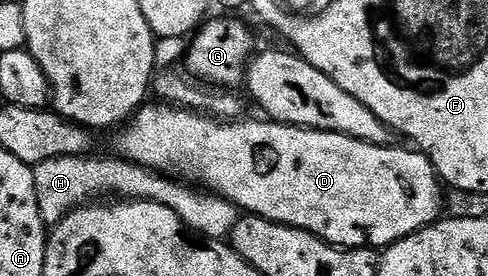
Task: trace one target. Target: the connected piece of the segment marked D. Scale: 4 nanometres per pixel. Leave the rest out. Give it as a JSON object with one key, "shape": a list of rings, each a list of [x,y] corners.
{"shape":[[[146,104],[124,123],[116,131],[117,150],[120,157],[128,162],[134,162],[140,166],[146,166],[148,170],[158,174],[172,176],[177,180],[184,180],[189,184],[196,184],[206,191],[221,195],[237,205],[237,209],[249,216],[265,218],[268,222],[278,222],[281,226],[294,226],[300,230],[306,230],[329,242],[332,246],[340,246],[346,250],[364,250],[366,248],[384,248],[393,242],[398,242],[401,238],[413,234],[416,230],[422,230],[424,226],[429,226],[438,221],[443,214],[443,183],[437,177],[437,169],[429,163],[426,154],[418,152],[416,149],[400,150],[397,144],[387,146],[376,146],[367,144],[358,138],[352,138],[346,134],[332,134],[326,130],[306,130],[303,126],[286,126],[283,122],[264,120],[265,122],[245,122],[246,120],[218,120],[204,112],[186,110],[179,106],[168,104]]]}

